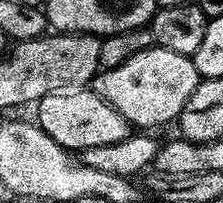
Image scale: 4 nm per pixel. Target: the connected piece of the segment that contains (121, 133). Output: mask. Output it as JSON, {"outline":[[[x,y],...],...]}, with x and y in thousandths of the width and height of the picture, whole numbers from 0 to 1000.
{"outline":[[[413,433],[278,443],[269,463],[215,463],[157,507],[161,616],[184,626],[247,709],[287,739],[359,749],[390,729],[444,729],[444,709],[534,709],[578,675],[587,626],[480,493],[462,493]]]}

